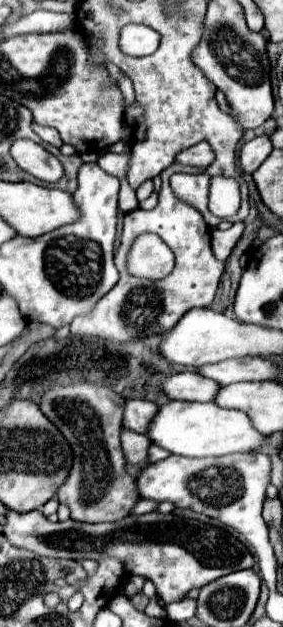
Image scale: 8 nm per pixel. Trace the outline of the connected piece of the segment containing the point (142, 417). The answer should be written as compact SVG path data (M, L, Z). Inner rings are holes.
M125 400L123 404L123 428L131 428L133 432L143 434L147 424L157 412L157 404L147 400Z

